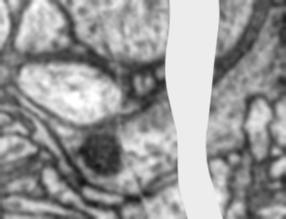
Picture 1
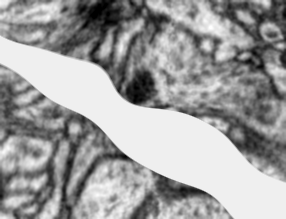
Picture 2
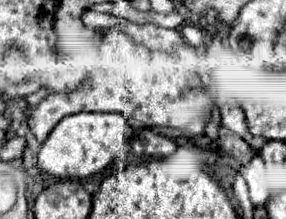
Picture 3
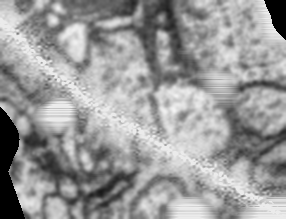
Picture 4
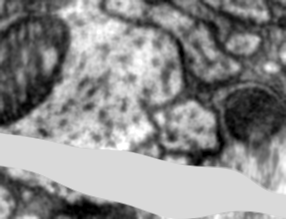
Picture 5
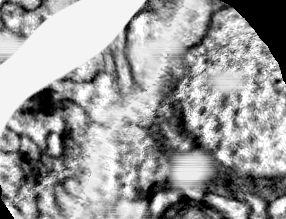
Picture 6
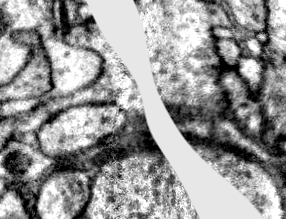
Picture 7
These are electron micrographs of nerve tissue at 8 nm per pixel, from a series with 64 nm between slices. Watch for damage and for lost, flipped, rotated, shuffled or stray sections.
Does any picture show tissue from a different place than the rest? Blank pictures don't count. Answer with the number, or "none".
5

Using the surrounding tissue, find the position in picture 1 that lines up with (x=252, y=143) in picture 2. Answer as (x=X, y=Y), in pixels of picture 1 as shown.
(x=223, y=67)

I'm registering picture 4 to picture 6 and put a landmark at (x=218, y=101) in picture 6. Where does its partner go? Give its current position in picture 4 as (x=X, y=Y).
(x=217, y=28)

